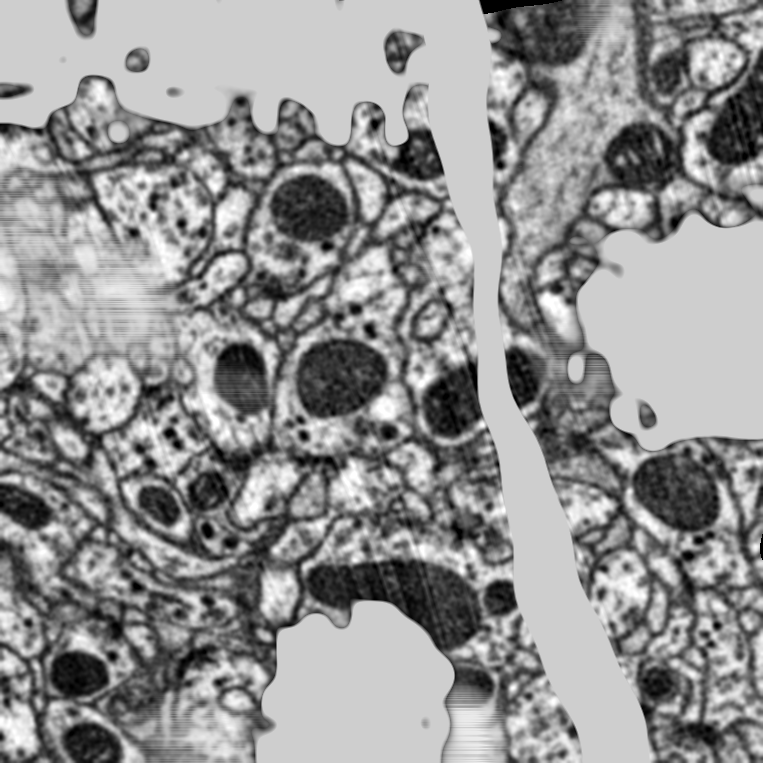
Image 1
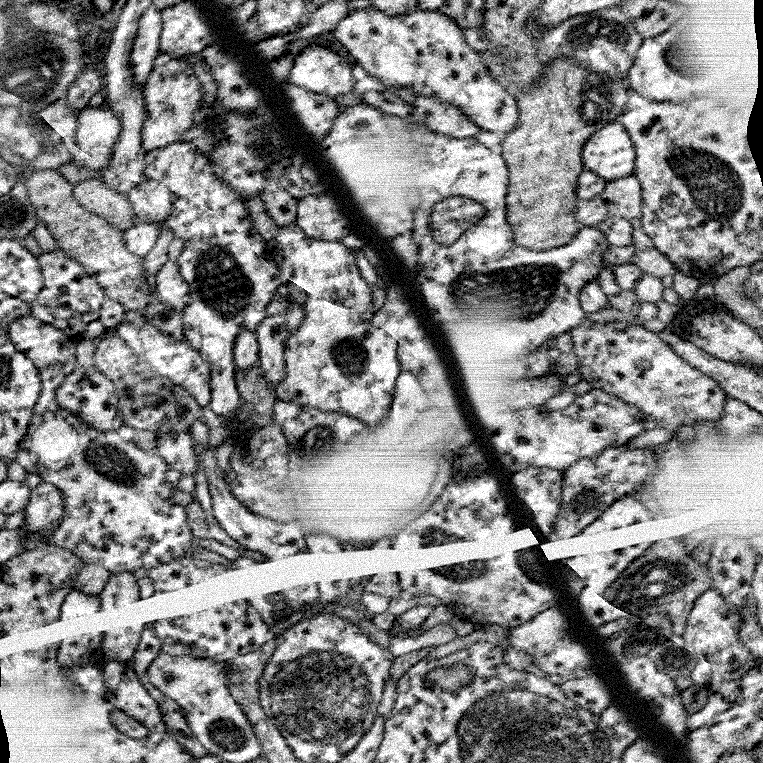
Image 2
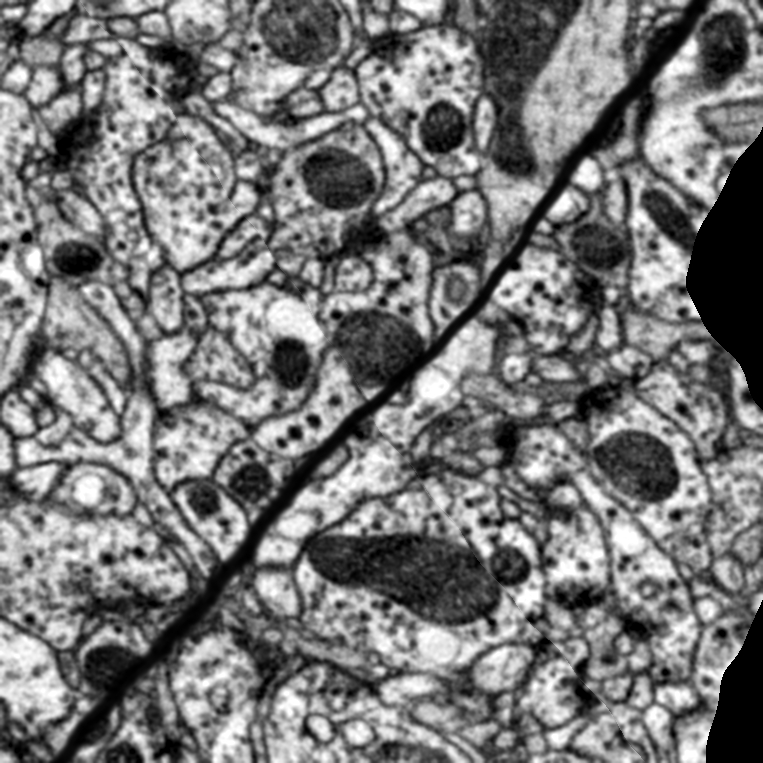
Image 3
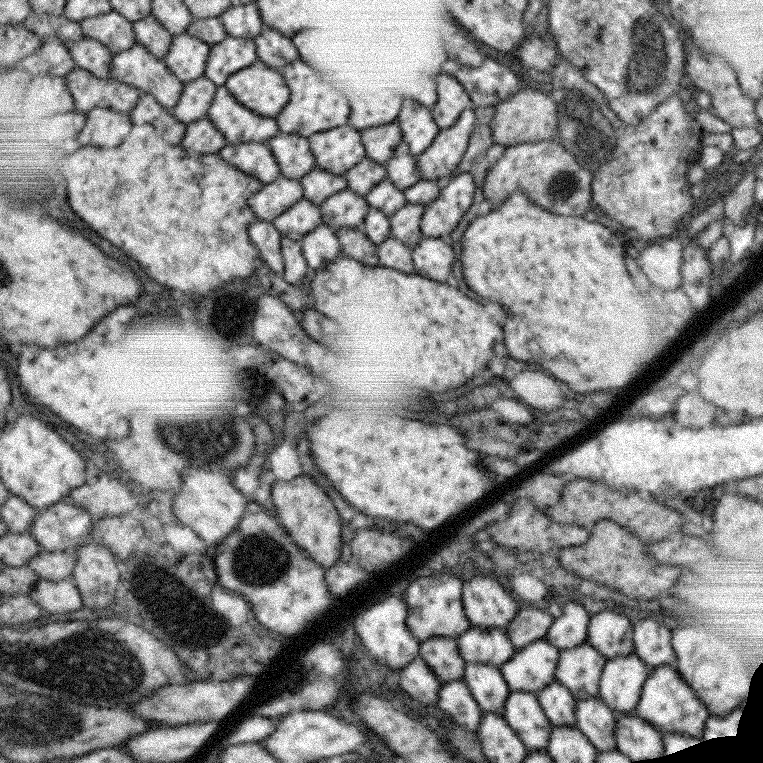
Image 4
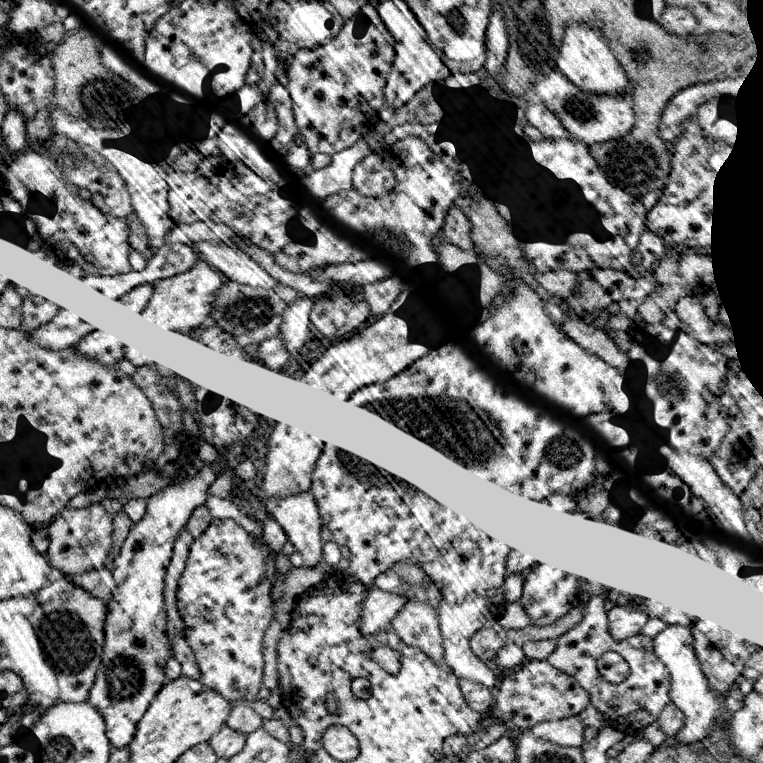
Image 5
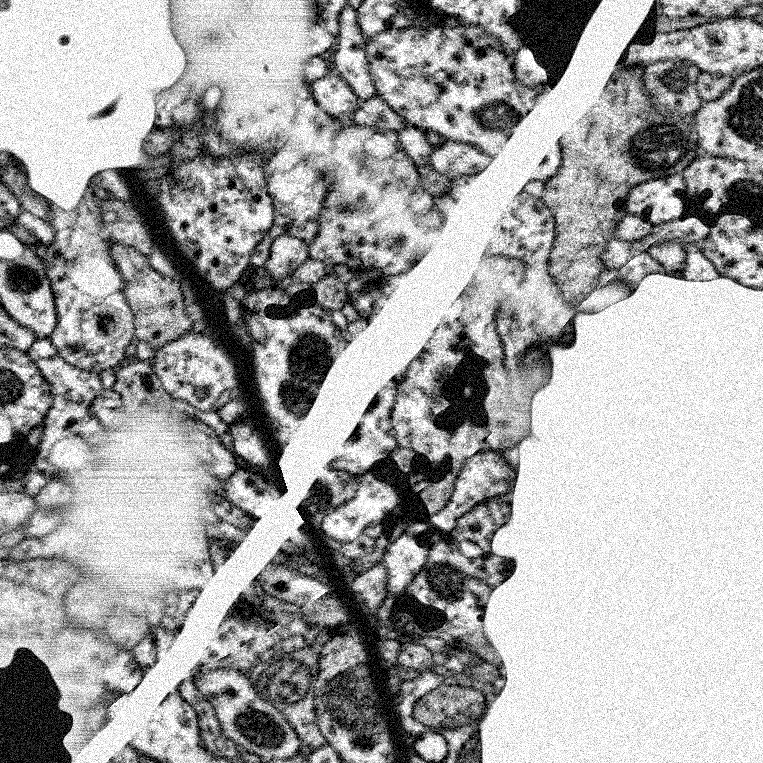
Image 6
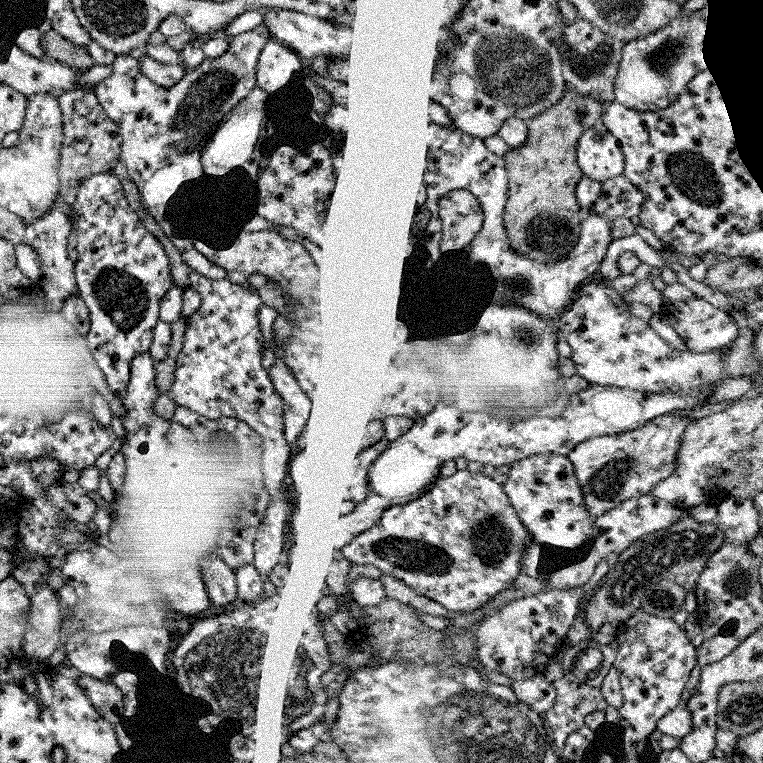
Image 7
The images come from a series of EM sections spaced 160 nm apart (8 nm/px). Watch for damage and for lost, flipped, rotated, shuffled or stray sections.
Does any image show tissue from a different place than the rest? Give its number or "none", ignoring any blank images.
4

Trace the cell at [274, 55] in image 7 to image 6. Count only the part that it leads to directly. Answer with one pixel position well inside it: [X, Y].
[332, 95]

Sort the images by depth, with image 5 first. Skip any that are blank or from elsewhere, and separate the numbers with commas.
5, 3, 1, 6, 2, 7

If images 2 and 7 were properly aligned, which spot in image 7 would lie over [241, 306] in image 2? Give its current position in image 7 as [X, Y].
[135, 314]

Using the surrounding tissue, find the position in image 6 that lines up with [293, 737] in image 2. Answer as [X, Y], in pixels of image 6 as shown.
[336, 735]

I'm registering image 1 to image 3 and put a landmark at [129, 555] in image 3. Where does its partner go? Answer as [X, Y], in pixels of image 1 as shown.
[88, 562]

